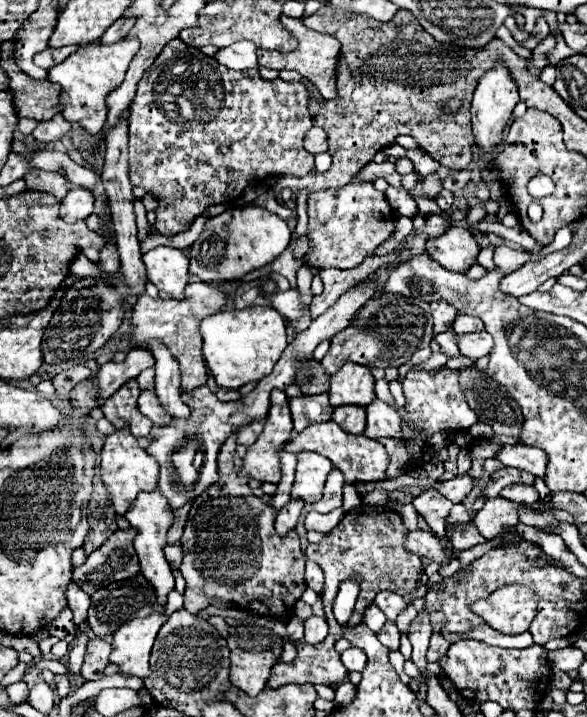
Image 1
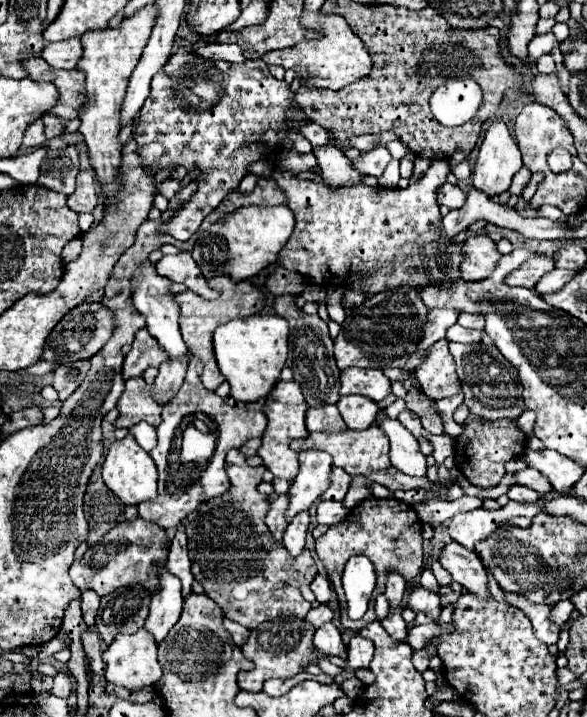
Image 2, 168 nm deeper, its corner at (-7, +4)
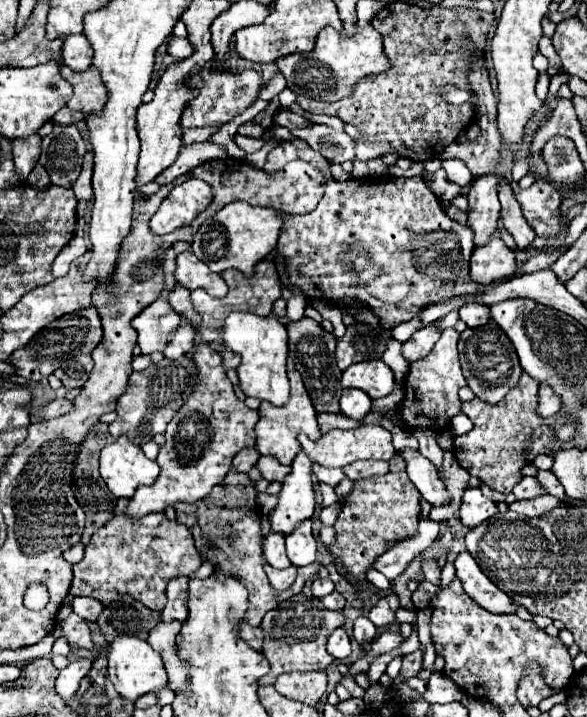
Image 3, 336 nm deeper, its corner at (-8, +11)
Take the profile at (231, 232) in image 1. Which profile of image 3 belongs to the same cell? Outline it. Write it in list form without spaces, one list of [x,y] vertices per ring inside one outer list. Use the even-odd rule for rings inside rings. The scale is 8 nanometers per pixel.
[[[245,201],[229,203],[199,227],[193,239],[193,253],[215,273],[237,269],[245,277],[251,277],[253,267],[277,247],[283,221],[285,217],[271,207],[253,207]]]

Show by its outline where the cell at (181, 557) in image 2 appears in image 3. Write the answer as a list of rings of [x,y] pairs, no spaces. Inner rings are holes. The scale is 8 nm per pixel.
[[[179,575],[179,577],[173,577],[169,581],[169,585],[167,585],[167,605],[161,611],[161,617],[165,621],[171,621],[171,619],[185,621],[187,619],[187,587],[189,587],[187,575]]]

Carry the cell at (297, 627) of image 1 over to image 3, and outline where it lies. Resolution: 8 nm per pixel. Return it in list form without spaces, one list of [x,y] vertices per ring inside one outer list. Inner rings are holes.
[[[333,591],[331,595],[323,597],[323,599],[321,599],[321,603],[323,603],[323,605],[329,609],[329,611],[341,611],[341,609],[345,607],[345,597],[343,597],[341,593]]]

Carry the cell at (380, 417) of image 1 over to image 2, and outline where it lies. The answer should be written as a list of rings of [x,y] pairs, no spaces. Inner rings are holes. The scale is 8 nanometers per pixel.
[[[384,418],[380,422],[380,428],[390,438],[390,462],[400,472],[414,476],[414,478],[426,478],[426,456],[418,450],[416,438],[398,422],[392,418]]]

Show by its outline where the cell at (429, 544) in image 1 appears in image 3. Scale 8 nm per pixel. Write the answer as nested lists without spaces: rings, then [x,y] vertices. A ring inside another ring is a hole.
[[[463,549],[461,553],[457,553],[455,561],[453,561],[455,569],[457,569],[457,577],[463,583],[463,589],[467,591],[467,595],[479,603],[483,609],[491,611],[491,613],[515,613],[517,605],[511,601],[511,597],[507,597],[477,565],[477,561],[471,557],[471,553],[467,549]]]

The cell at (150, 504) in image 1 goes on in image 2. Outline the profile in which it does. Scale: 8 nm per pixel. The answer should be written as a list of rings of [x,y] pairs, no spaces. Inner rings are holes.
[[[166,566],[160,568],[160,592],[154,594],[150,604],[150,614],[146,618],[146,632],[154,636],[154,642],[162,642],[170,628],[178,622],[182,612],[182,592],[180,592],[180,580],[172,576]]]

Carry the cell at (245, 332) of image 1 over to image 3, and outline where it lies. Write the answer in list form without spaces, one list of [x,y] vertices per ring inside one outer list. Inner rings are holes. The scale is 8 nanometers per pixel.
[[[231,313],[223,325],[223,341],[225,345],[241,355],[239,387],[247,397],[265,399],[273,405],[285,405],[289,401],[289,379],[285,373],[285,361],[289,353],[288,335],[285,325],[275,317],[259,317],[255,313]]]

